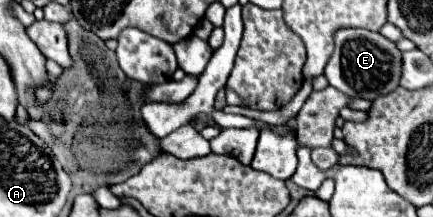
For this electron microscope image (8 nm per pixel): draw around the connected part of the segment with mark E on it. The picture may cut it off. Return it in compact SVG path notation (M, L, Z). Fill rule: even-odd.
M340 29L334 39L336 49L324 69L324 75L332 87L350 97L362 97L370 101L398 87L398 79L402 75L402 51L394 41L368 29Z

